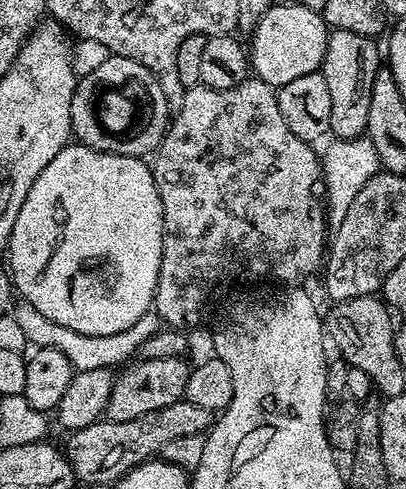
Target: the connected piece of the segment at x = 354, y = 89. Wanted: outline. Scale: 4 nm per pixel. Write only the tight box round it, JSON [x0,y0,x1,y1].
[320,29,383,139]

